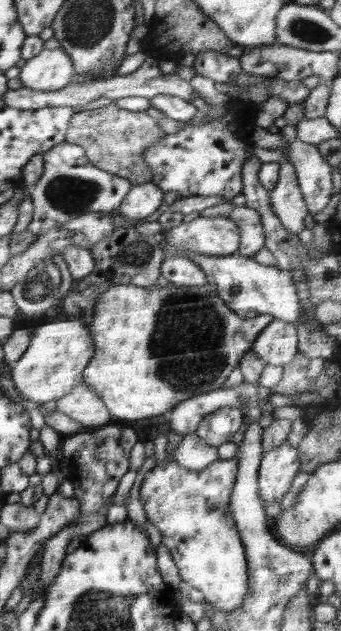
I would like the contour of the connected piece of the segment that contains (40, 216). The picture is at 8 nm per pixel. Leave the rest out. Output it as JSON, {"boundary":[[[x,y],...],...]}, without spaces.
{"boundary":[[[63,141],[42,155],[43,175],[29,189],[33,201],[33,220],[29,222],[27,230],[33,233],[47,232],[91,212],[113,214],[131,190],[132,184],[127,178],[93,166],[85,156],[84,148],[77,144]]]}

